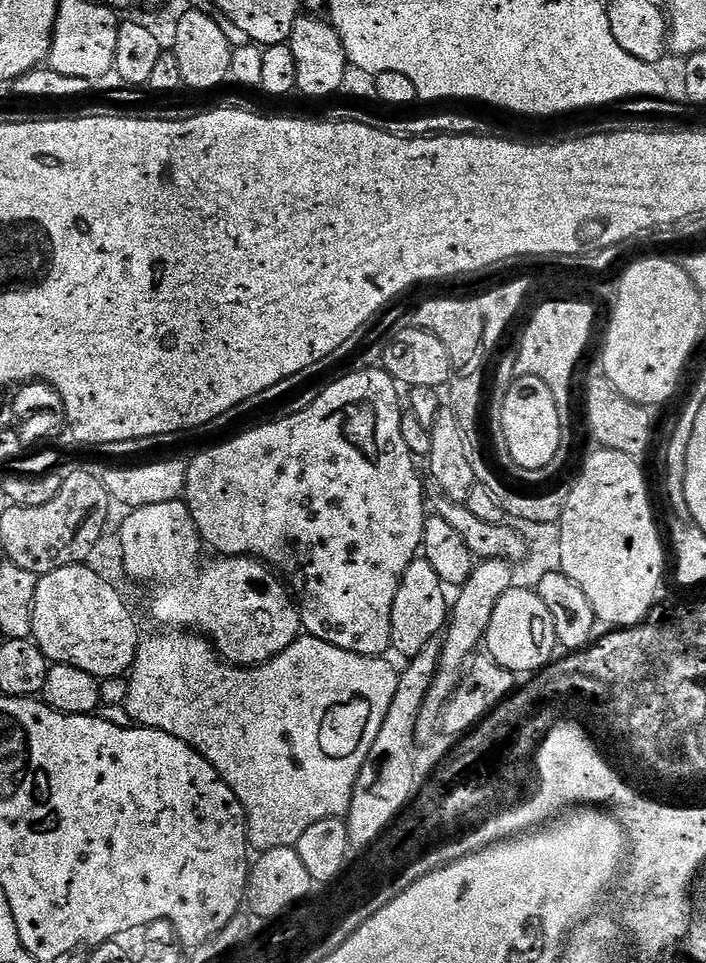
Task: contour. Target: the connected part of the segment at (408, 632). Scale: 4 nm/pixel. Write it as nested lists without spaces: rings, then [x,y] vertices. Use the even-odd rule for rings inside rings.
[[[417,558],[406,566],[406,574],[402,574],[402,582],[398,586],[398,594],[394,594],[394,610],[392,611],[392,648],[403,658],[411,658],[418,650],[426,647],[426,642],[437,639],[445,631],[450,615],[450,596],[447,596],[446,586],[438,578],[434,566],[423,558]]]

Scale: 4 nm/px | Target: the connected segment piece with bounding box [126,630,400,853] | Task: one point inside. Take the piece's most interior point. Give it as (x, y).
(290, 736)

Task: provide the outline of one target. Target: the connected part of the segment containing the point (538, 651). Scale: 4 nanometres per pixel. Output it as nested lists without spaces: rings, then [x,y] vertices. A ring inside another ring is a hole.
[[[514,586],[498,598],[486,637],[487,655],[493,656],[506,670],[517,674],[535,674],[551,665],[558,652],[554,618],[546,610],[546,602],[531,587]]]

